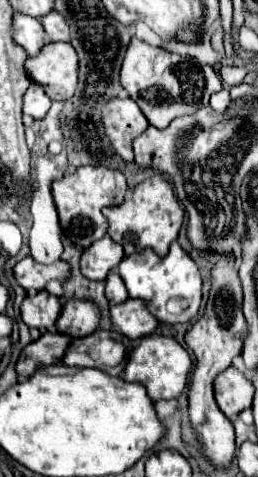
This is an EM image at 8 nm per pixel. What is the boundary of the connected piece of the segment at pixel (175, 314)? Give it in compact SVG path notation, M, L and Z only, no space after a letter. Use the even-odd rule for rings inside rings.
M175 241L165 257L157 257L151 249L145 249L133 257L125 257L117 267L129 297L139 297L147 303L149 313L159 323L189 323L201 305L201 275L195 261Z

